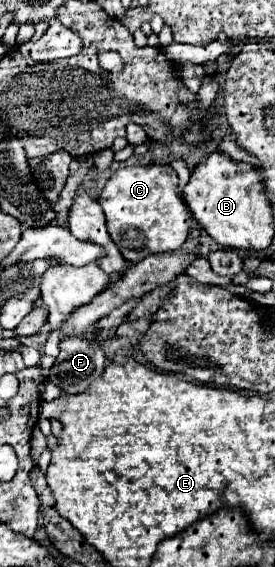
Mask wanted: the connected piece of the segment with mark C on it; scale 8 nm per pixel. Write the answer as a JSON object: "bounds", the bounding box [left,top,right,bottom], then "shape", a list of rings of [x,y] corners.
{"bounds":[100,165,192,263],"shape":[[[132,165],[118,169],[100,193],[100,205],[106,215],[106,227],[126,261],[138,263],[146,255],[176,251],[184,245],[192,227],[192,213],[188,211],[180,191],[178,177],[170,165]]]}

